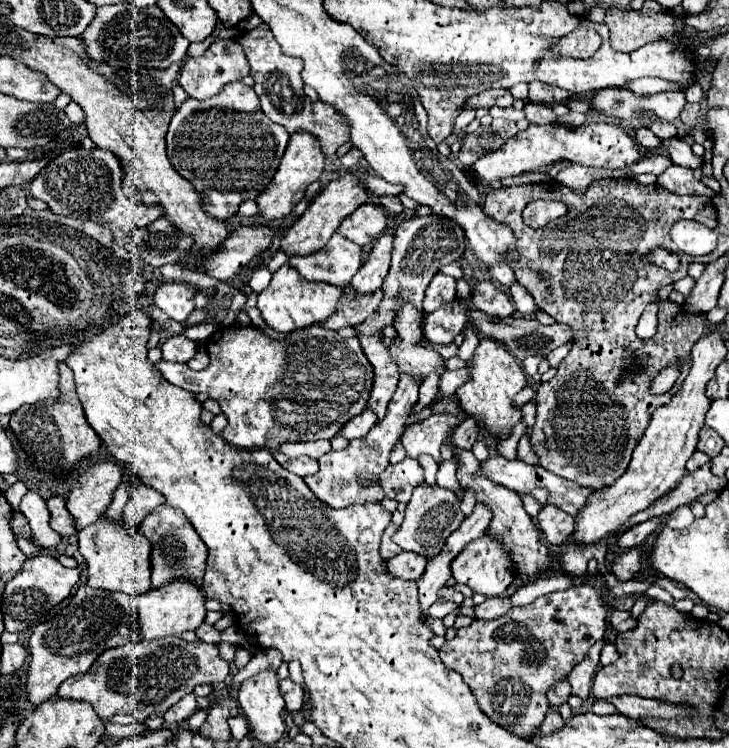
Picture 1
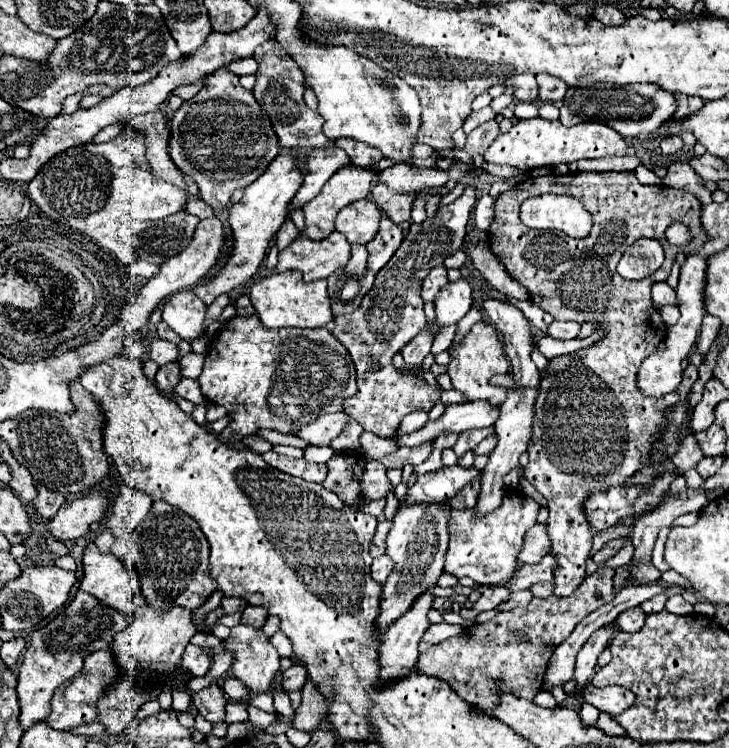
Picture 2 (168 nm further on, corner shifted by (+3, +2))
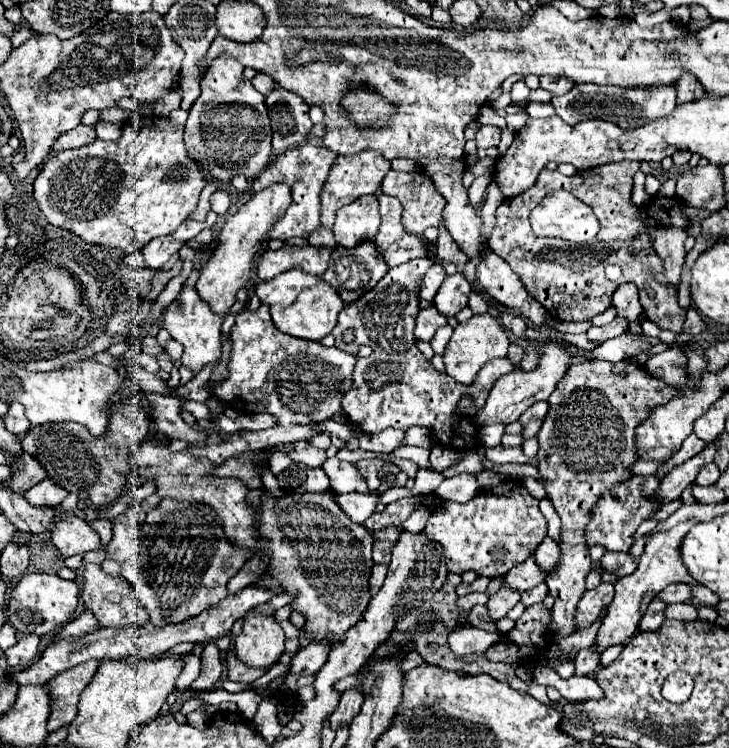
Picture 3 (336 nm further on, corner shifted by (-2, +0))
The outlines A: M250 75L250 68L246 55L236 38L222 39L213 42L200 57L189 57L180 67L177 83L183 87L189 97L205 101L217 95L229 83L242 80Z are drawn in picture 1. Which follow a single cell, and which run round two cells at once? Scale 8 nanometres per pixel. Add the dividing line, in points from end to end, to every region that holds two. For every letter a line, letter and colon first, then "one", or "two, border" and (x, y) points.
A: one

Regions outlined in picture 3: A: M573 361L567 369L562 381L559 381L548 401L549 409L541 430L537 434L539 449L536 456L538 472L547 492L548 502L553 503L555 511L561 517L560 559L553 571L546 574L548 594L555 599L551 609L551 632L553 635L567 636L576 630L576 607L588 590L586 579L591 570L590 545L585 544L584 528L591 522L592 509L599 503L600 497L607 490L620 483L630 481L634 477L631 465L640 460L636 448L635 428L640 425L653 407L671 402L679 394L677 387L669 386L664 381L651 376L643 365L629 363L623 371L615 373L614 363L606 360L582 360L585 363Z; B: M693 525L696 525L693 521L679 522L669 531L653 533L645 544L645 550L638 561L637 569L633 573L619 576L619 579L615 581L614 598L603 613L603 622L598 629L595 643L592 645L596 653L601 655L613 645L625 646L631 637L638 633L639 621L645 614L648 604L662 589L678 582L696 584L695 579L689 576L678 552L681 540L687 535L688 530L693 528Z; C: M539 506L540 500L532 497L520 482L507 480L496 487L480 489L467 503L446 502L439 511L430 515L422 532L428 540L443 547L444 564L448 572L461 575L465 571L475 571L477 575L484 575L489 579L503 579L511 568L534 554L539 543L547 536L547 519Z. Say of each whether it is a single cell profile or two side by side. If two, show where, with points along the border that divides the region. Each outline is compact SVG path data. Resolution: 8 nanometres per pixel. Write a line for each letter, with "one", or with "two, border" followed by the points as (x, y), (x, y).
A: one
B: one
C: one

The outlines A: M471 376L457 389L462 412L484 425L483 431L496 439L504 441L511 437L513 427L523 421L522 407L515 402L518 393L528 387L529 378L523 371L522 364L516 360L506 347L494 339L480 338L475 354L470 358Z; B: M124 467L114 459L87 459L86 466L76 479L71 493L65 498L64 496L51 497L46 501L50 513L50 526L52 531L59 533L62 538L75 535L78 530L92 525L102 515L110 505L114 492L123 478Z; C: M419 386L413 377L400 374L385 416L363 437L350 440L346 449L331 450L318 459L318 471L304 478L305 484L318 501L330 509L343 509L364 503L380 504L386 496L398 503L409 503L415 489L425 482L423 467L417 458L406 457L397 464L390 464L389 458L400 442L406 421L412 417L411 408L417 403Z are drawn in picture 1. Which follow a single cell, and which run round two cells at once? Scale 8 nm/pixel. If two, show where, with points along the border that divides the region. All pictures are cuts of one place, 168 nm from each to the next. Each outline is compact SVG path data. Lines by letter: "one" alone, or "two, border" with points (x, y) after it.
A: one
B: two, border (66, 498), (65, 506), (78, 529)
C: two, border (389, 463), (379, 475), (385, 496)

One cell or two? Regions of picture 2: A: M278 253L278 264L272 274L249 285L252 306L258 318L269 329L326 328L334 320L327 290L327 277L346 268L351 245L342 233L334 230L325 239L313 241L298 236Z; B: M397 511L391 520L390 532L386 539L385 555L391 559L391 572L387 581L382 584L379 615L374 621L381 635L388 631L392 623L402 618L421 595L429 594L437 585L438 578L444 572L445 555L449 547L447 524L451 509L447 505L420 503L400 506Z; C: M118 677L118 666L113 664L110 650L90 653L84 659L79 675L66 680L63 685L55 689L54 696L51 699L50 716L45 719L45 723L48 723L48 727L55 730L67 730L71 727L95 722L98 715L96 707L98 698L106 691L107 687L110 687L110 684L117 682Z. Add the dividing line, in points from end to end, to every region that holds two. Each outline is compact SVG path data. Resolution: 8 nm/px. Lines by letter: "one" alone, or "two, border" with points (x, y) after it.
A: two, border (272, 274), (295, 269), (301, 273), (306, 281), (320, 278), (326, 279)
B: one
C: one

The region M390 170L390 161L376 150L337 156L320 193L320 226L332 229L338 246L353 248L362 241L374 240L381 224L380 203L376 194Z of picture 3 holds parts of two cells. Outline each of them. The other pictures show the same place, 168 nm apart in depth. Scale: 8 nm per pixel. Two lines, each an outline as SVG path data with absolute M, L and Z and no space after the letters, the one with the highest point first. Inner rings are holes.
M367 149L351 155L338 155L320 193L320 226L332 229L338 209L359 197L378 194L381 183L390 170L390 161L376 150Z
M367 195L338 209L332 231L338 246L353 248L360 245L362 241L374 240L376 233L379 232L380 224L379 200L376 195Z

